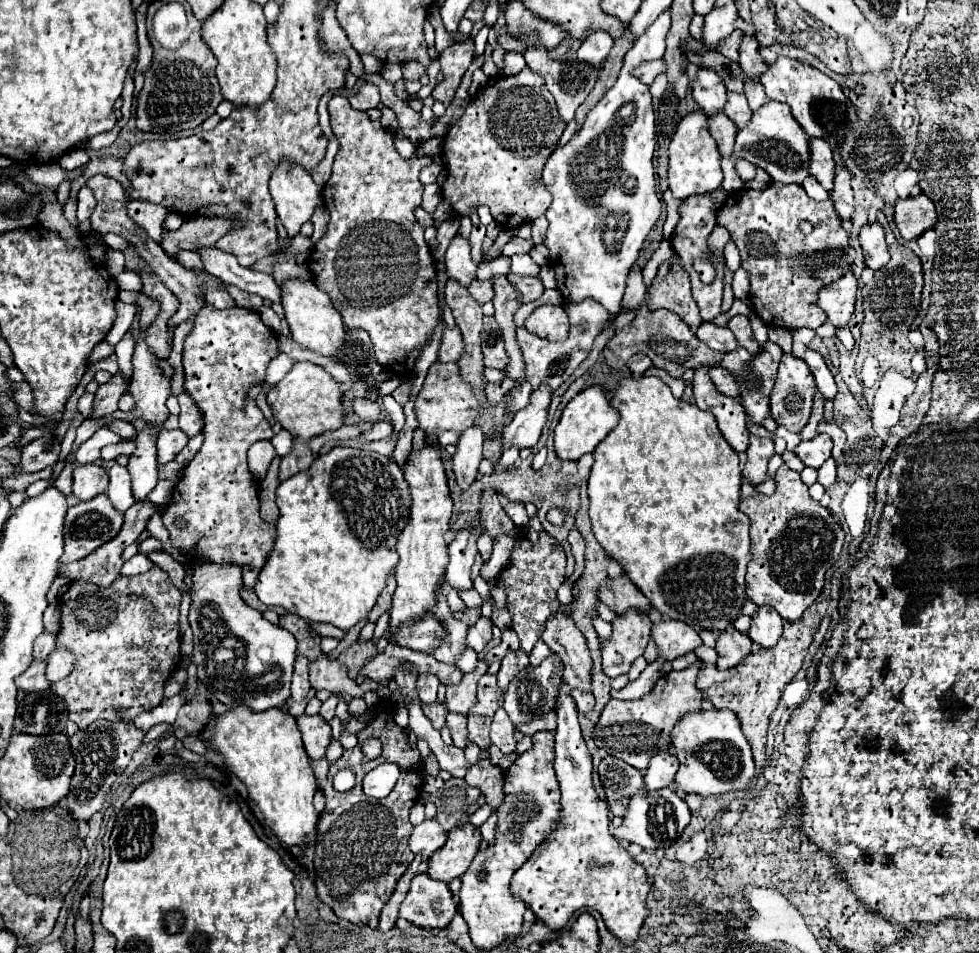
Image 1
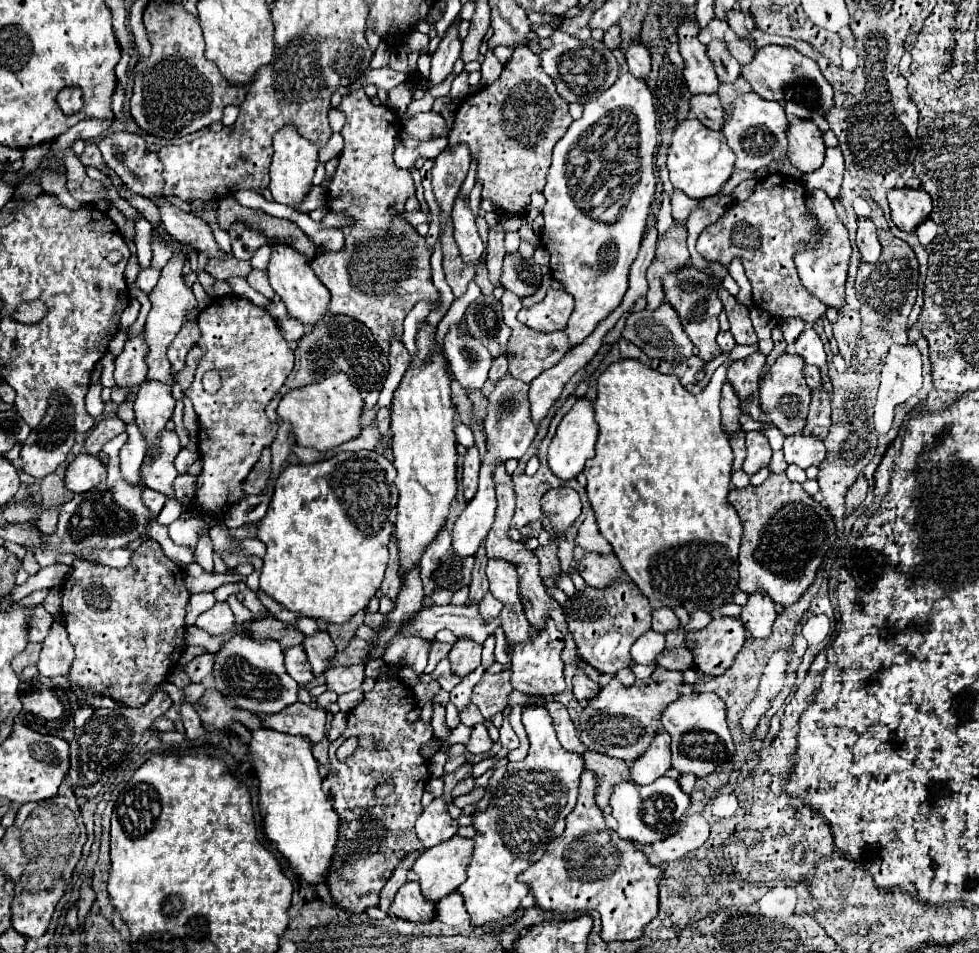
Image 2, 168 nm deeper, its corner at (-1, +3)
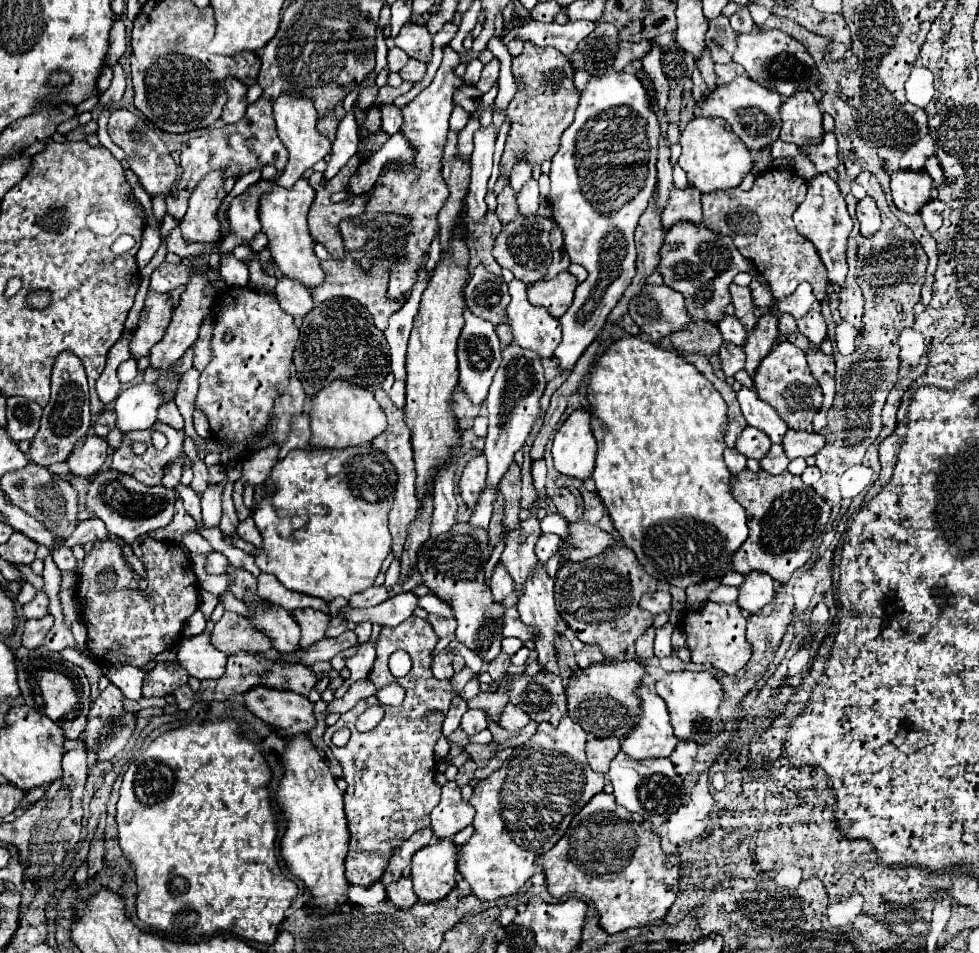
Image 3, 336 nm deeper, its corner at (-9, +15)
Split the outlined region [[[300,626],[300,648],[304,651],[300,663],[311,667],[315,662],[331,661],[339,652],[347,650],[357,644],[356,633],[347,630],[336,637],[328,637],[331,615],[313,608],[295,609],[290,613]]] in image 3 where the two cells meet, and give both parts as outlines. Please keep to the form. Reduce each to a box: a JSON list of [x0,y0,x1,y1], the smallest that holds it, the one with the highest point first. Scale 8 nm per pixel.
[[290,608,331,651],[299,630,358,667]]

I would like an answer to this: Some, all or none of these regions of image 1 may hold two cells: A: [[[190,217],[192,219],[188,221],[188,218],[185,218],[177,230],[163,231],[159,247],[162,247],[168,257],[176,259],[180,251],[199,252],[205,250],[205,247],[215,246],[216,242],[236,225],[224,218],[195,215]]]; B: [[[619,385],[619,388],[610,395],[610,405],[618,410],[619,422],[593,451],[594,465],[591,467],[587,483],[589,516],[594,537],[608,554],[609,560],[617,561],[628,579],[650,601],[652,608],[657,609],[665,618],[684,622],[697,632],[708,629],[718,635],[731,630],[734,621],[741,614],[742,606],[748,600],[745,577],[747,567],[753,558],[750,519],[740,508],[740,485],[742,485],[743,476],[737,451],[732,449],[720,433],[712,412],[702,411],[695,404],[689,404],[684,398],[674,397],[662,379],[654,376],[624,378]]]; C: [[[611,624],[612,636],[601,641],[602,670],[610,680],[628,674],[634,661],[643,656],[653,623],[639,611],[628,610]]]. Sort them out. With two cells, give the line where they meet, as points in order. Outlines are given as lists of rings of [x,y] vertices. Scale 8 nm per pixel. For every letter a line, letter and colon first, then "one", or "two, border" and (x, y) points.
A: one
B: one
C: one

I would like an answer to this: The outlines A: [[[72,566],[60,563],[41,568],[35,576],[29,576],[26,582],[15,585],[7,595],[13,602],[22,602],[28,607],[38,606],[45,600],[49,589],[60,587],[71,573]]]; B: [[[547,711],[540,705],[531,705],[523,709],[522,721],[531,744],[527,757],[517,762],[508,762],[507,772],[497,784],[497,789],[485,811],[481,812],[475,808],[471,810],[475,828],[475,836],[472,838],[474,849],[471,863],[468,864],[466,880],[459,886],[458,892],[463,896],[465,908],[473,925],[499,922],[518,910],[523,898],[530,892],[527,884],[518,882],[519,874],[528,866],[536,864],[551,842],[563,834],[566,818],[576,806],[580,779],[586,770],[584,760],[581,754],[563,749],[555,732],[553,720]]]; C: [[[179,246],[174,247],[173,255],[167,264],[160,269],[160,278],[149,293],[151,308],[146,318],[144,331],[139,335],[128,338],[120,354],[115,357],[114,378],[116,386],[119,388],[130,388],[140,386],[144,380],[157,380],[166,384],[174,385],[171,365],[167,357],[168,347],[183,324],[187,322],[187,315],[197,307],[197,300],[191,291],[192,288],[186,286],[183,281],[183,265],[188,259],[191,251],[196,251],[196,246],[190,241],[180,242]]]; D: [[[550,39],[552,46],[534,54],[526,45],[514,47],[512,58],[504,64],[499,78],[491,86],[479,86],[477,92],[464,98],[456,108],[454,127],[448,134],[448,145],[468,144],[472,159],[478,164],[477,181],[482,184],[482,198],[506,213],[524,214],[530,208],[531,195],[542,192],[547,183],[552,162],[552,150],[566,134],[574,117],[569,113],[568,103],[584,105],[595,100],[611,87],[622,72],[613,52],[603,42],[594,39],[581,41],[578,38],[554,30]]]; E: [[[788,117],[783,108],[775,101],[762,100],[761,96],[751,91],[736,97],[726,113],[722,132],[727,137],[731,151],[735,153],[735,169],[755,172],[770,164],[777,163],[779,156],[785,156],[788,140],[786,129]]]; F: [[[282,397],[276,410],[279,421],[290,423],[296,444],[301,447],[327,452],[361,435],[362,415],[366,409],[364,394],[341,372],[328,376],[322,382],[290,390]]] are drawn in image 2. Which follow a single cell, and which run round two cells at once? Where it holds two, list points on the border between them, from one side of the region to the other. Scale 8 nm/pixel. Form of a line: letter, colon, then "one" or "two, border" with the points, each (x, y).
A: two, border (48, 589), (34, 589), (21, 601)
B: one
C: two, border (144, 331), (143, 337), (147, 345), (145, 357), (147, 378)
D: two, border (538, 54), (542, 69), (555, 84), (556, 91), (567, 103)
E: one
F: one

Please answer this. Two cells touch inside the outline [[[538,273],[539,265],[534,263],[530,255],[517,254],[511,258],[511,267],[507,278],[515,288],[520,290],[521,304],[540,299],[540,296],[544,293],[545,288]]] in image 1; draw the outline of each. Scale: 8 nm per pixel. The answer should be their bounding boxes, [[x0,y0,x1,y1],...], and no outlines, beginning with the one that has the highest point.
[[509,254,539,278],[507,274,545,304]]

